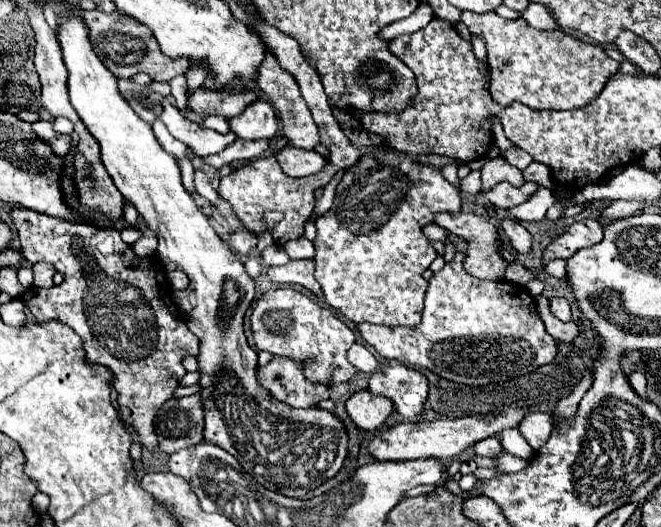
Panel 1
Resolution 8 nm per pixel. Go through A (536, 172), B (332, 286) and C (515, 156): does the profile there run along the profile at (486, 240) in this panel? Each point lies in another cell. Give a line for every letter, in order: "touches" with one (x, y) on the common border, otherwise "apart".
A: apart
B: touches (444, 211)
C: apart

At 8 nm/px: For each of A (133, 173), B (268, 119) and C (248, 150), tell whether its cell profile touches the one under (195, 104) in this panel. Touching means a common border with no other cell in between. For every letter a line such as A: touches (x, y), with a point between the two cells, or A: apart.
A: apart
B: touches (244, 109)
C: apart

